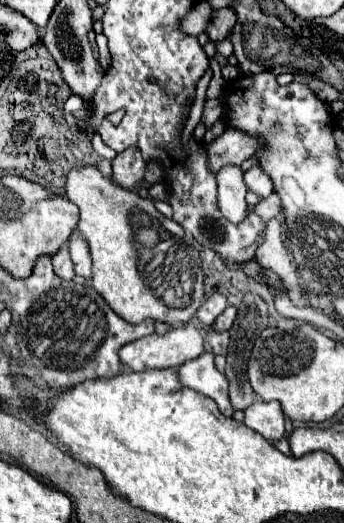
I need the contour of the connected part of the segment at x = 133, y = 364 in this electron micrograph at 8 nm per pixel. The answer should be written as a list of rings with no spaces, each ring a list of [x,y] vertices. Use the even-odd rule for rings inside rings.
[[[180,325],[170,327],[166,335],[148,335],[138,341],[132,341],[120,349],[120,359],[132,371],[148,371],[148,369],[170,369],[178,367],[190,359],[196,359],[204,353],[204,335],[194,325]]]

